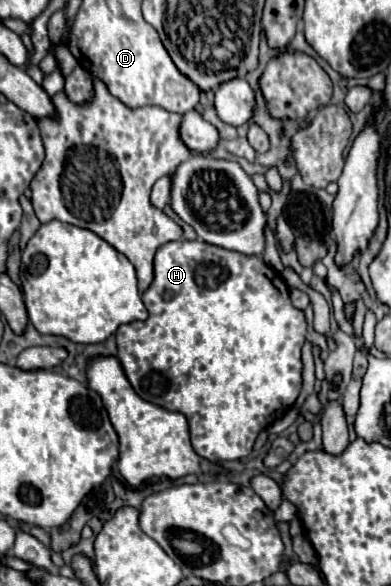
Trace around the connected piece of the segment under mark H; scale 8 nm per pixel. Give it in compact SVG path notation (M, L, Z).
M175 240L167 242L157 250L155 256L155 278L153 284L147 288L143 294L143 304L149 310L149 318L145 322L131 322L127 326L119 326L117 330L117 348L119 348L119 362L125 370L127 380L131 382L133 390L147 402L153 402L161 408L175 410L185 414L189 422L189 432L191 432L191 444L195 452L211 462L223 462L223 460L239 460L245 458L253 450L253 442L261 430L265 430L275 418L285 414L293 402L297 400L301 392L301 374L303 374L303 362L301 362L301 346L305 344L305 334L307 334L307 322L305 314L297 308L293 308L289 300L289 288L283 282L281 274L269 268L261 258L247 258L243 254L235 254L211 244L205 244L201 240Z

